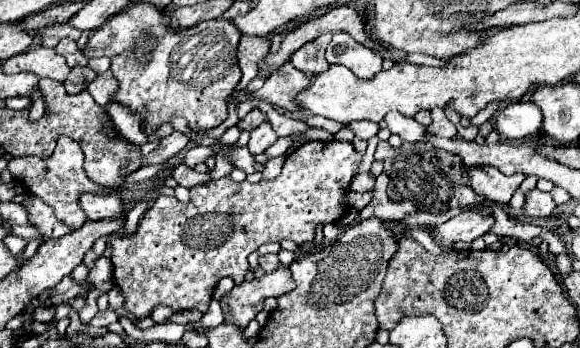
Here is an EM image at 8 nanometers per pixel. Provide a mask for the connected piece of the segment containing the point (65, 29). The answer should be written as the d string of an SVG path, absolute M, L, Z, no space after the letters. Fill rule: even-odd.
M69 22L65 24L53 24L53 26L47 26L47 28L41 28L41 30L35 30L37 36L43 38L43 44L45 46L57 46L59 38L71 38L71 40L79 40L81 36L81 30L73 30L69 26Z

